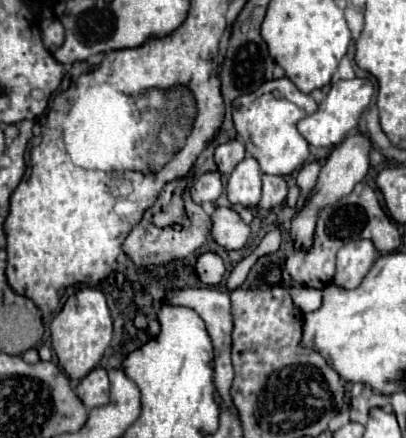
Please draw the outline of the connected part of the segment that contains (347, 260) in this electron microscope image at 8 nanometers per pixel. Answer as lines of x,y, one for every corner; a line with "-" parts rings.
368,239
346,243
336,255
336,275
332,283
340,289
356,289
370,271
376,257
378,253

